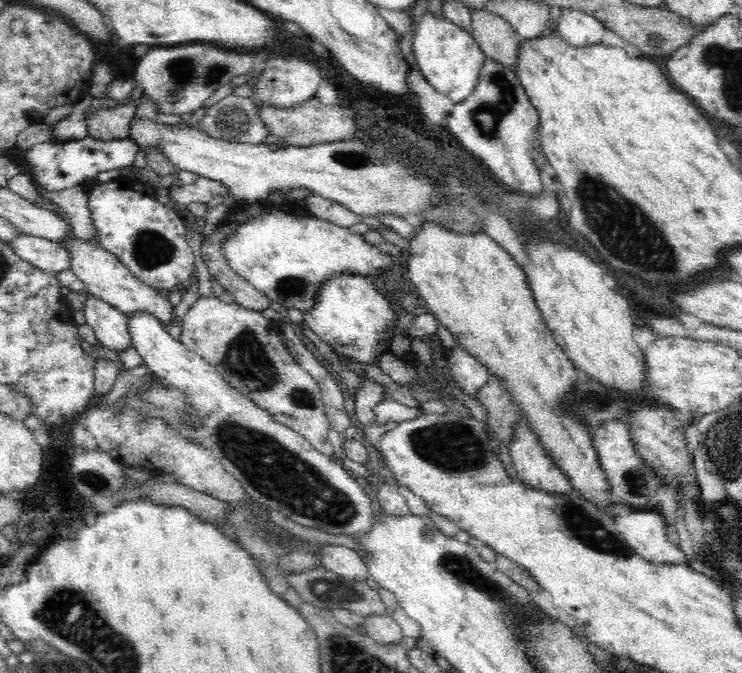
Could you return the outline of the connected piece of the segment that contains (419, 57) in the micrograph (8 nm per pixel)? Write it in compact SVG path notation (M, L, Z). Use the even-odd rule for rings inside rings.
M422 15L415 24L413 53L420 72L437 91L444 93L452 102L462 103L476 88L486 56L474 37L462 27L450 22L445 15Z

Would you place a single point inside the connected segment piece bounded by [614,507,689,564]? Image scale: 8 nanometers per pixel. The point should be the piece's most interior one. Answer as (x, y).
(645, 532)

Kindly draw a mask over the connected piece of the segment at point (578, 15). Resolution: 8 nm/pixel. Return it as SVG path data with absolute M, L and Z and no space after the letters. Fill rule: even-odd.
M564 9L556 23L556 31L577 48L600 44L607 29L601 20L582 10Z

